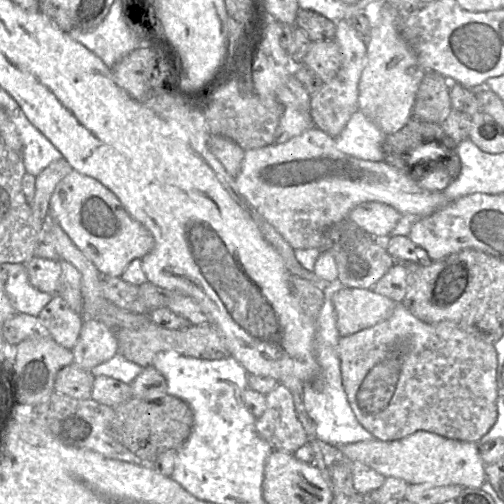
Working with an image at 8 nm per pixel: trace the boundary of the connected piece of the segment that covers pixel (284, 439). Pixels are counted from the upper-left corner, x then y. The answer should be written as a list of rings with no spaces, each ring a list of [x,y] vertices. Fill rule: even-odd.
[[[278,384],[266,395],[266,410],[256,419],[256,431],[274,450],[297,453],[310,442],[298,418],[292,393]]]

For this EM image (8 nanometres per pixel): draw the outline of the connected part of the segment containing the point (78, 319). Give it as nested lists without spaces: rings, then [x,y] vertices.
[[[54,295],[38,318],[58,344],[73,349],[80,336],[84,318],[74,312],[60,295]]]

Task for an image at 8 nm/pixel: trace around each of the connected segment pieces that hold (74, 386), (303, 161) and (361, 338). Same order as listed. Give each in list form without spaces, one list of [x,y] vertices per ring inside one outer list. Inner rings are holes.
[[[76,364],[60,369],[55,377],[54,390],[76,399],[91,398],[94,376]]]
[[[315,125],[302,134],[281,144],[270,144],[245,151],[241,169],[234,182],[238,192],[271,224],[294,249],[324,249],[324,235],[335,224],[348,217],[349,212],[365,202],[382,202],[402,215],[427,217],[450,203],[442,192],[423,189],[418,181],[408,177],[386,161],[355,158],[337,149],[334,138]]]
[[[402,301],[397,303],[395,310],[387,319],[354,334],[340,337],[337,353],[340,360],[342,384],[348,402],[360,424],[378,440],[399,440],[417,431],[428,431],[449,439],[478,443],[496,421],[497,399],[499,397],[497,352],[494,343],[480,333],[463,329],[451,321],[438,323],[424,322],[415,317]]]

